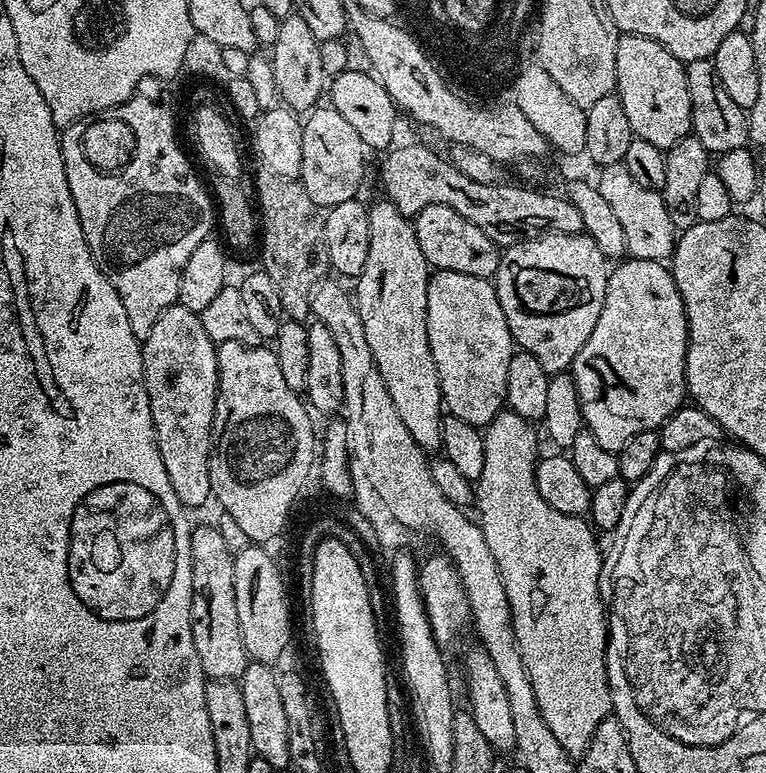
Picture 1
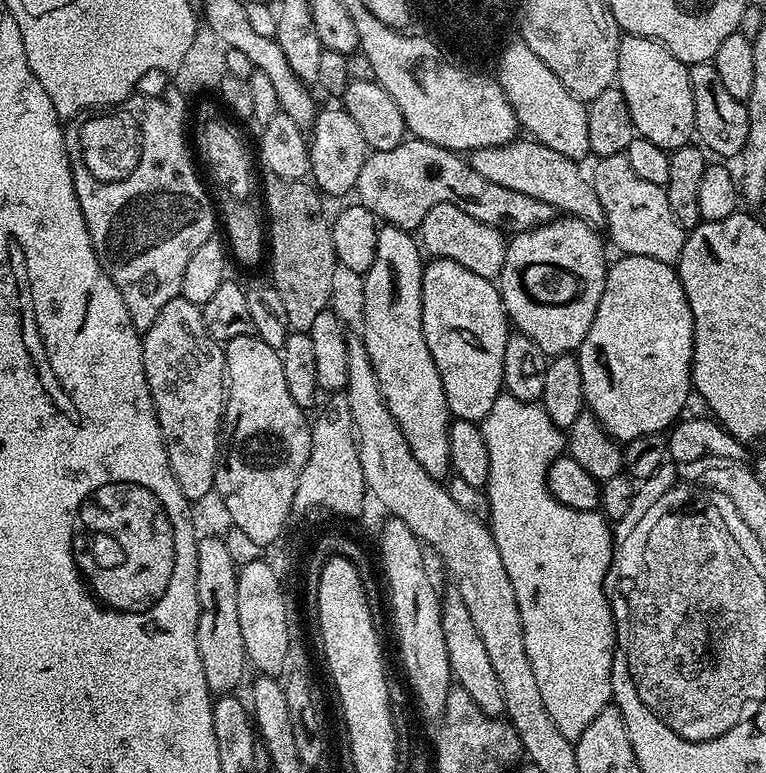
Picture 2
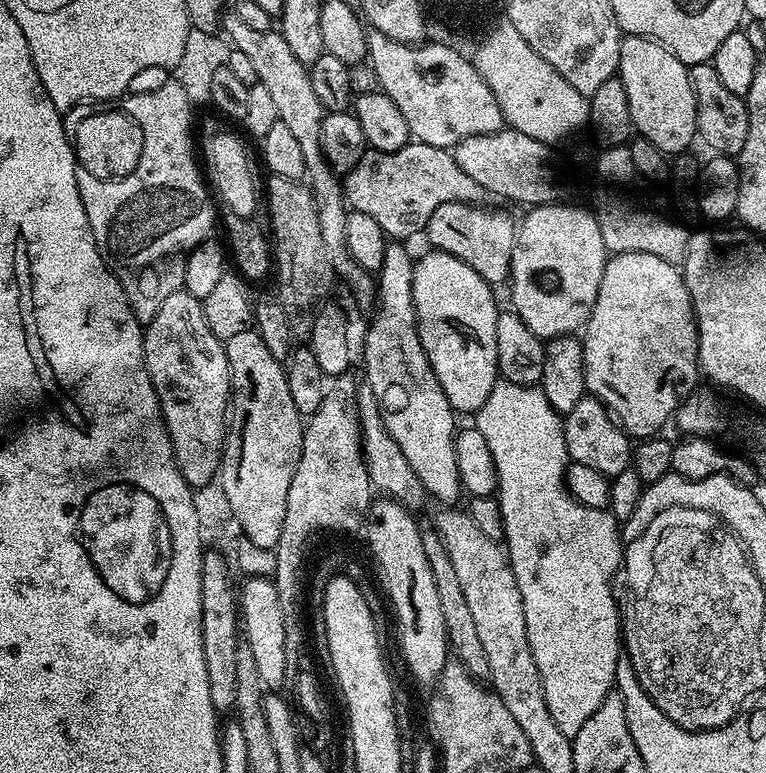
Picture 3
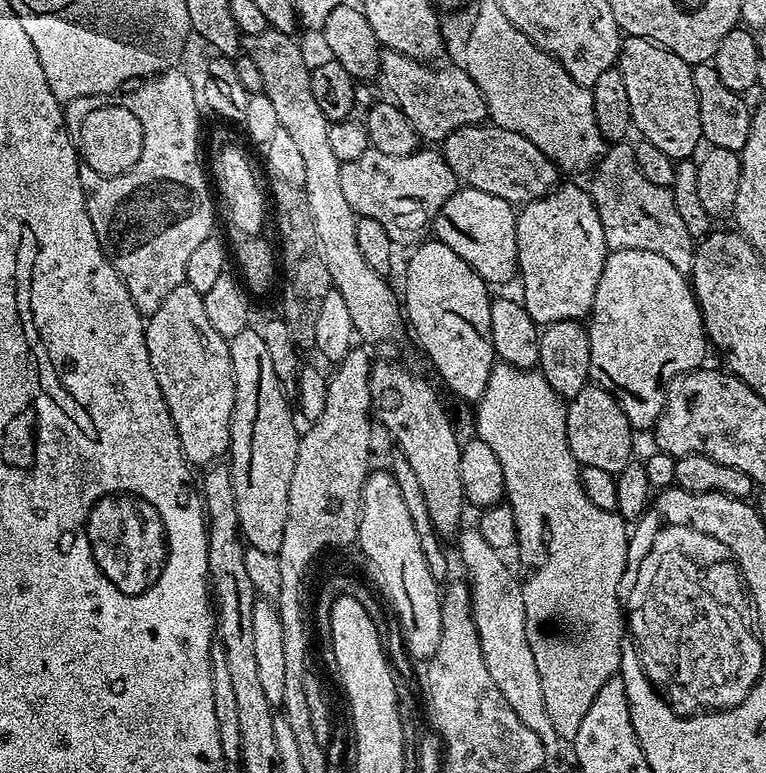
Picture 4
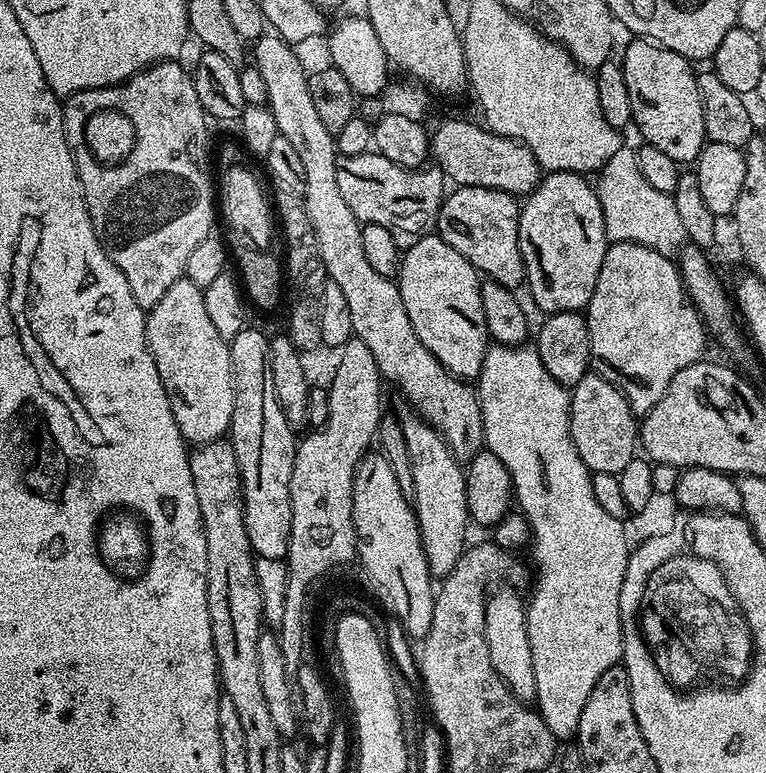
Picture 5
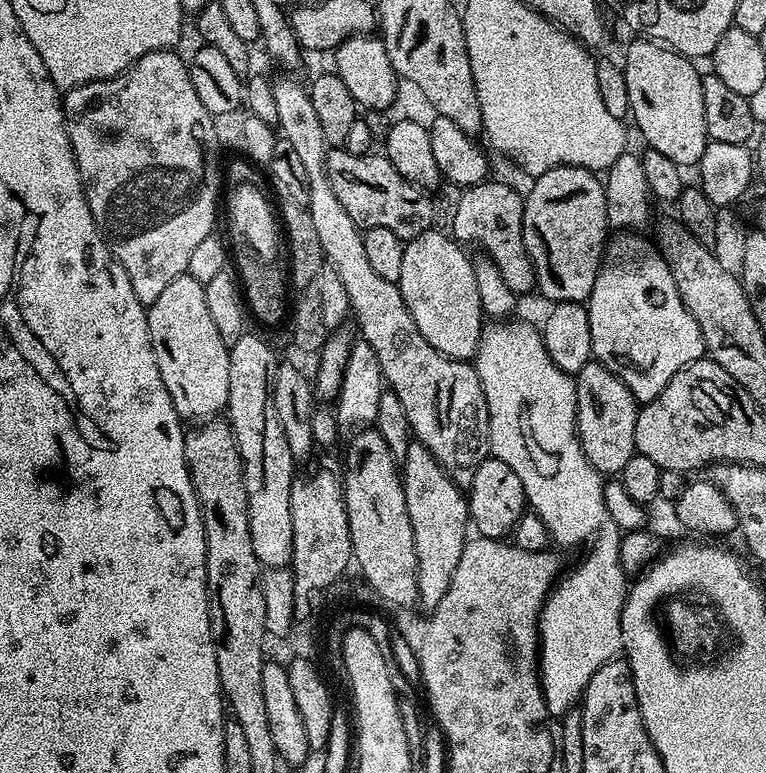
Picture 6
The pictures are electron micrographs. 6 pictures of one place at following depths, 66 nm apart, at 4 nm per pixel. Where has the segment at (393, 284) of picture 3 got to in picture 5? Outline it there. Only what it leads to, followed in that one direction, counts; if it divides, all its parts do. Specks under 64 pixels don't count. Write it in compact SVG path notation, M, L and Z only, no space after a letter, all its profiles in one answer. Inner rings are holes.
M411 415L399 417L402 434L406 438L406 451L410 454L410 474L414 474L414 498L410 503L416 510L428 571L433 577L443 578L450 574L458 558L462 558L466 547L465 541L460 541L467 538L470 525L465 469L448 449L443 436L439 436L419 415Z

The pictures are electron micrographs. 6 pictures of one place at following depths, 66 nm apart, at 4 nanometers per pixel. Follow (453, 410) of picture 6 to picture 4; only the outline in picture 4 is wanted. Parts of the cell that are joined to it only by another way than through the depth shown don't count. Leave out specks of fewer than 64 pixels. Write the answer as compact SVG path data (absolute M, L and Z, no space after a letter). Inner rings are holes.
M287 32L250 34L242 40L243 55L254 58L262 74L262 95L270 98L274 110L278 113L280 127L290 134L290 139L298 145L298 154L302 158L302 170L306 174L303 189L306 202L310 205L310 215L314 218L314 234L320 243L322 262L330 270L332 286L342 294L346 301L346 310L350 310L350 322L356 327L355 335L370 343L379 340L392 340L400 332L402 324L402 300L387 283L362 258L358 246L358 219L356 211L346 202L342 191L341 162L334 158L334 149L330 146L330 121L318 107L314 93L310 91L310 63L304 57L302 49L296 45L295 35Z

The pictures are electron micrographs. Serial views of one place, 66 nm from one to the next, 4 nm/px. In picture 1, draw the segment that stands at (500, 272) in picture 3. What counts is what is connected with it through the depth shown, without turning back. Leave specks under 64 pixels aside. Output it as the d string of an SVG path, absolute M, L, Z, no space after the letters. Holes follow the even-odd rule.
M441 204L426 206L426 210L414 217L414 223L418 246L422 246L422 254L433 269L485 278L495 277L500 265L501 249L493 240L486 238L486 234L482 234L474 222L462 218L458 210L450 210L450 206Z

